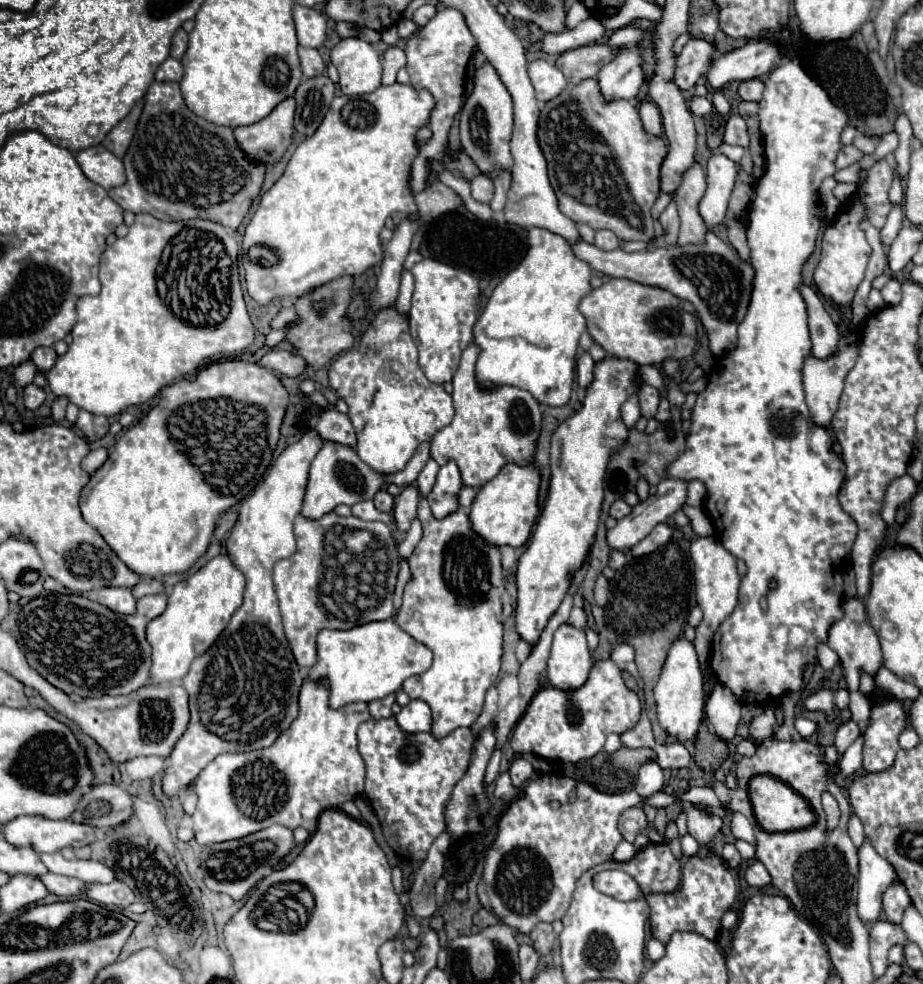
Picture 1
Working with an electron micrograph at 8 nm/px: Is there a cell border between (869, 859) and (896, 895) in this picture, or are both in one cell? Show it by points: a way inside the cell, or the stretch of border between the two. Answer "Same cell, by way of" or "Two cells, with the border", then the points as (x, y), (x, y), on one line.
Two cells, with the border (883, 917), (882, 899), (884, 893), (893, 884)

